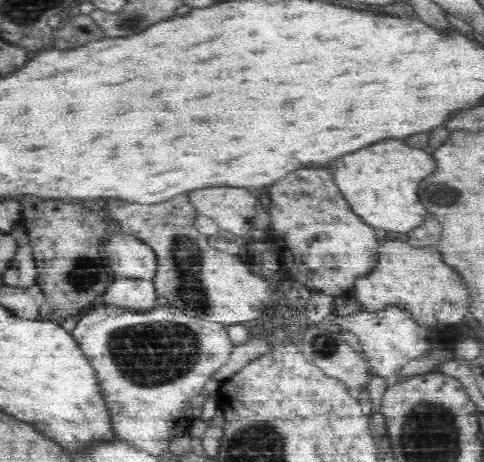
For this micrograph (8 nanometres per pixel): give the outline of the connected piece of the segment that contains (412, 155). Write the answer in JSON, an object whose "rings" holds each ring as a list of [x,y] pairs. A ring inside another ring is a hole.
{"rings":[[[401,139],[376,142],[332,162],[335,183],[348,200],[352,212],[366,224],[386,232],[407,233],[426,220],[426,208],[418,202],[416,186],[420,184],[420,178],[432,172],[432,156],[408,148],[402,142]]]}

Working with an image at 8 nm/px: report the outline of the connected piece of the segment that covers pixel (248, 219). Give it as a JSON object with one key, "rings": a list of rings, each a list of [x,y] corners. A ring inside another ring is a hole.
{"rings":[[[210,186],[188,192],[198,214],[213,218],[217,225],[236,236],[250,236],[254,229],[253,216],[258,212],[256,196],[248,188]]]}

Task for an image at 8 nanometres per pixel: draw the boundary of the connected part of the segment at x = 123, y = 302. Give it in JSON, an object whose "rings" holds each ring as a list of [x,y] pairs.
{"rings":[[[114,277],[103,299],[105,304],[138,312],[155,308],[162,302],[155,282],[148,278]]]}

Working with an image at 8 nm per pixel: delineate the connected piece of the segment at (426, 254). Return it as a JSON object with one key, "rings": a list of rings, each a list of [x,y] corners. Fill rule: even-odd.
{"rings":[[[384,242],[380,246],[380,258],[376,268],[372,270],[366,277],[360,277],[356,283],[355,298],[360,302],[362,310],[375,313],[387,309],[388,306],[398,306],[400,304],[400,310],[404,310],[404,313],[408,317],[416,322],[417,326],[421,329],[434,330],[436,326],[438,328],[446,328],[446,326],[454,326],[454,324],[460,324],[462,318],[466,318],[468,314],[468,290],[462,282],[462,278],[442,262],[438,250],[434,248],[424,248],[424,250],[416,250],[416,248],[410,248],[406,242]]]}

